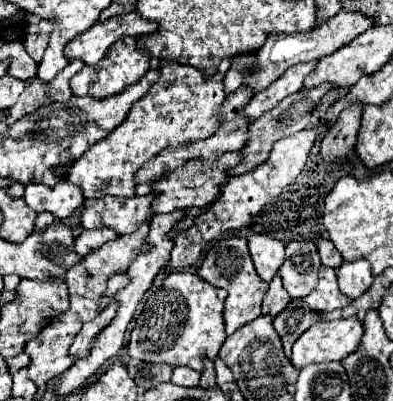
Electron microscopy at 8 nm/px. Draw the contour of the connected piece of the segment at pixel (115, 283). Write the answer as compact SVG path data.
M120 273L120 275L110 277L110 279L108 279L108 291L106 291L106 295L104 295L100 307L104 307L104 305L106 305L106 299L110 301L110 299L112 299L120 289L124 289L126 285L128 285L128 275L126 275L126 273Z

